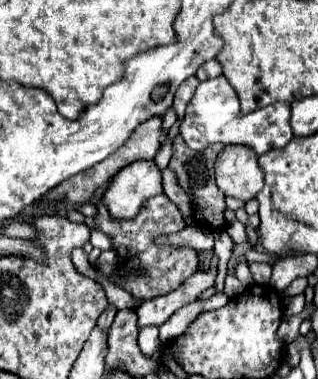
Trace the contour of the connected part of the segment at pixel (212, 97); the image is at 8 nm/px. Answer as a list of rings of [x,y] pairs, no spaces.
[[[224,75],[202,81],[190,99],[184,115],[184,123],[180,127],[180,133],[184,141],[188,143],[190,149],[194,151],[204,151],[212,143],[238,143],[252,147],[258,155],[270,151],[270,149],[280,149],[292,139],[292,129],[290,129],[290,105],[284,107],[264,107],[256,109],[252,113],[242,115],[240,113],[240,101],[234,91],[234,87],[228,83]]]

